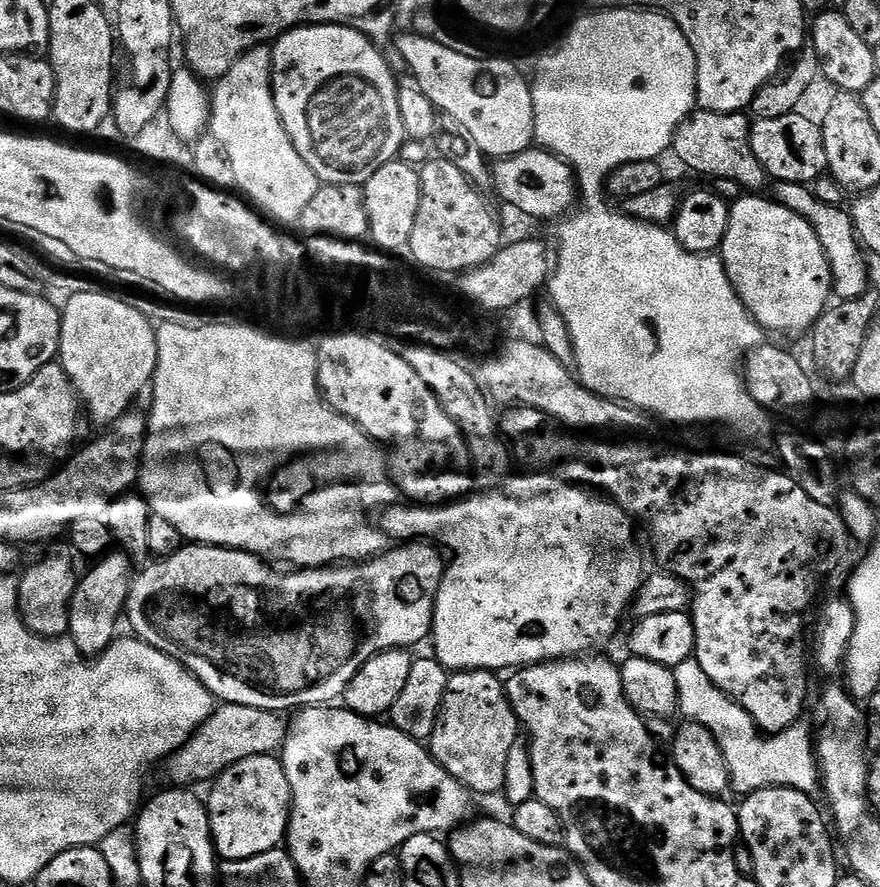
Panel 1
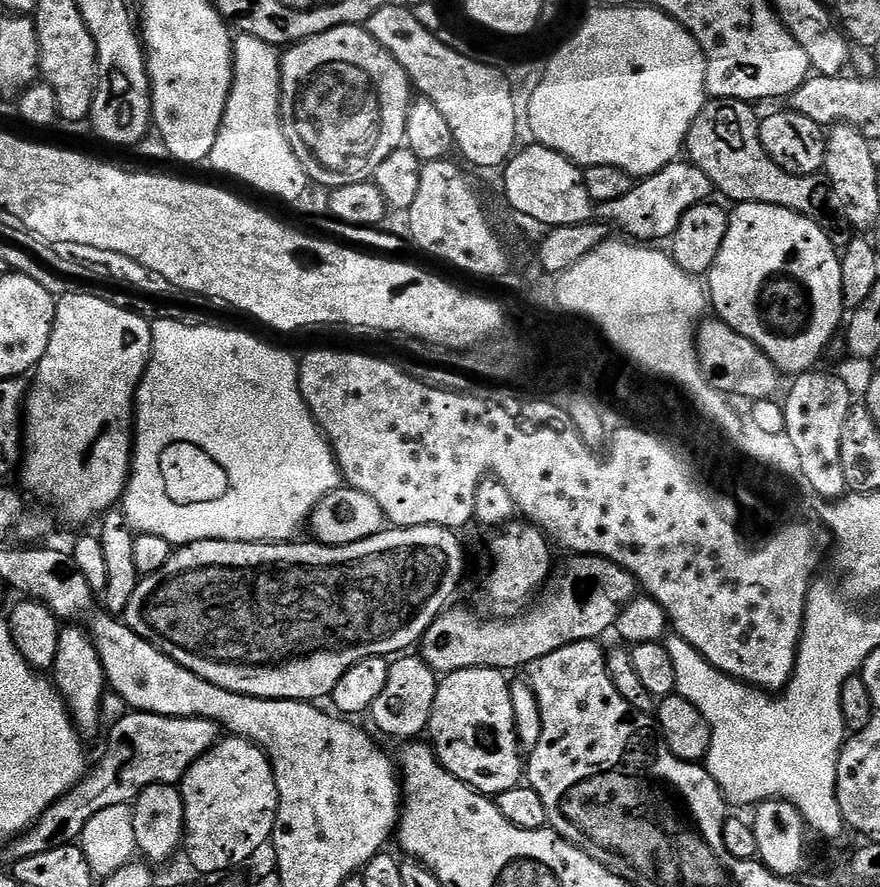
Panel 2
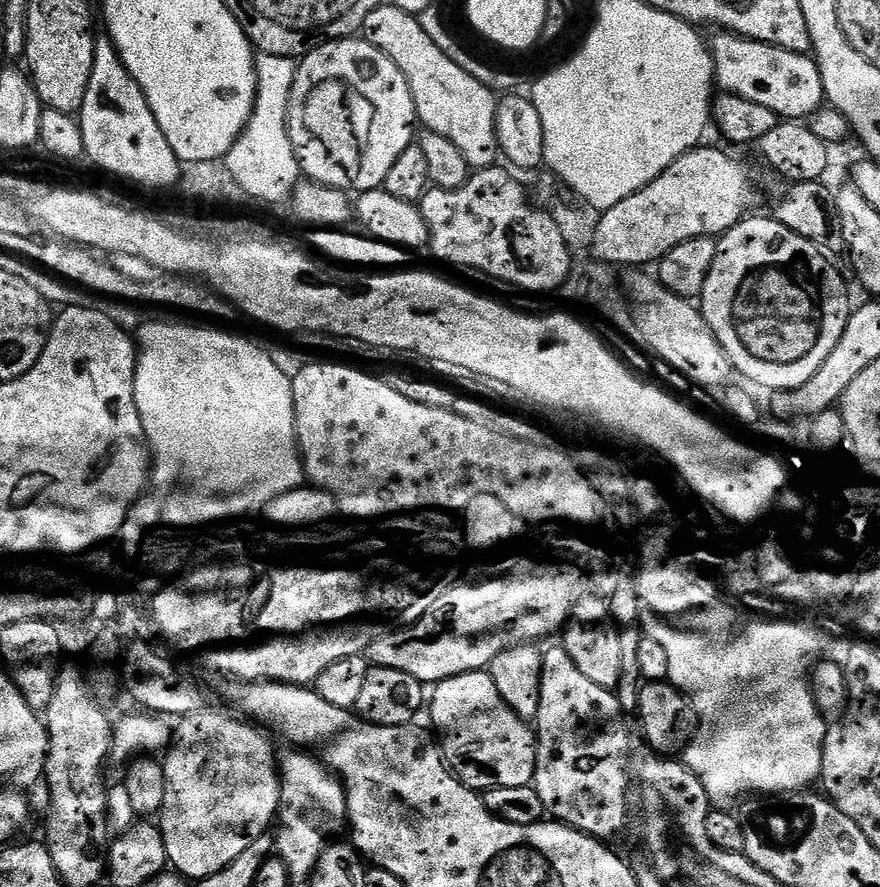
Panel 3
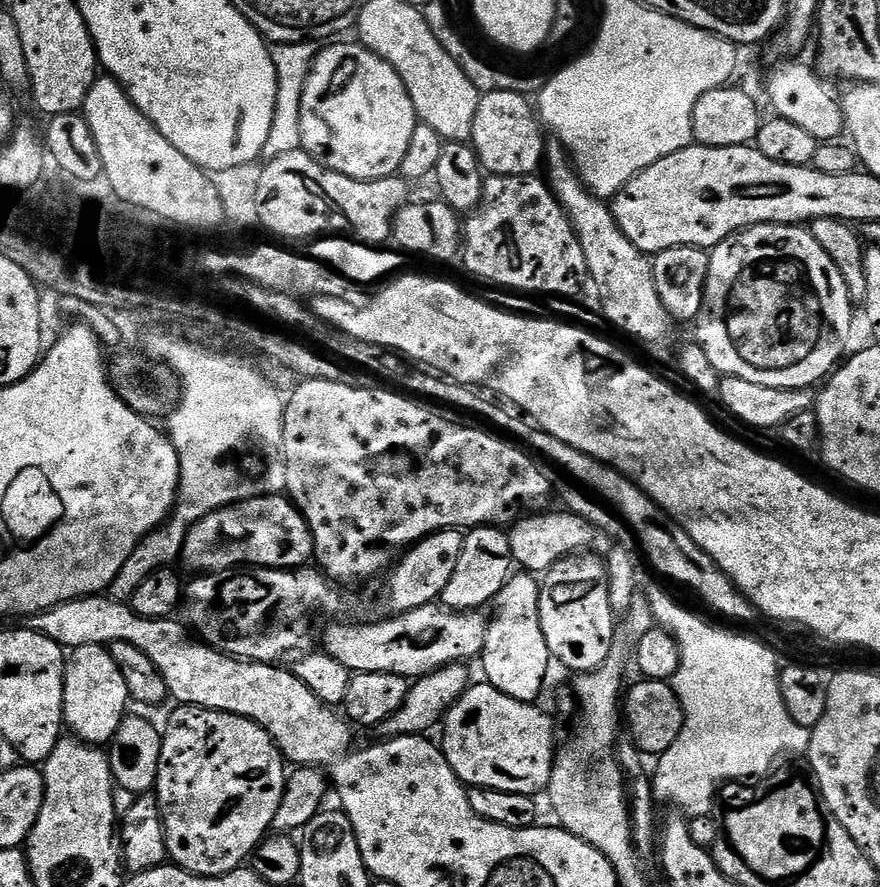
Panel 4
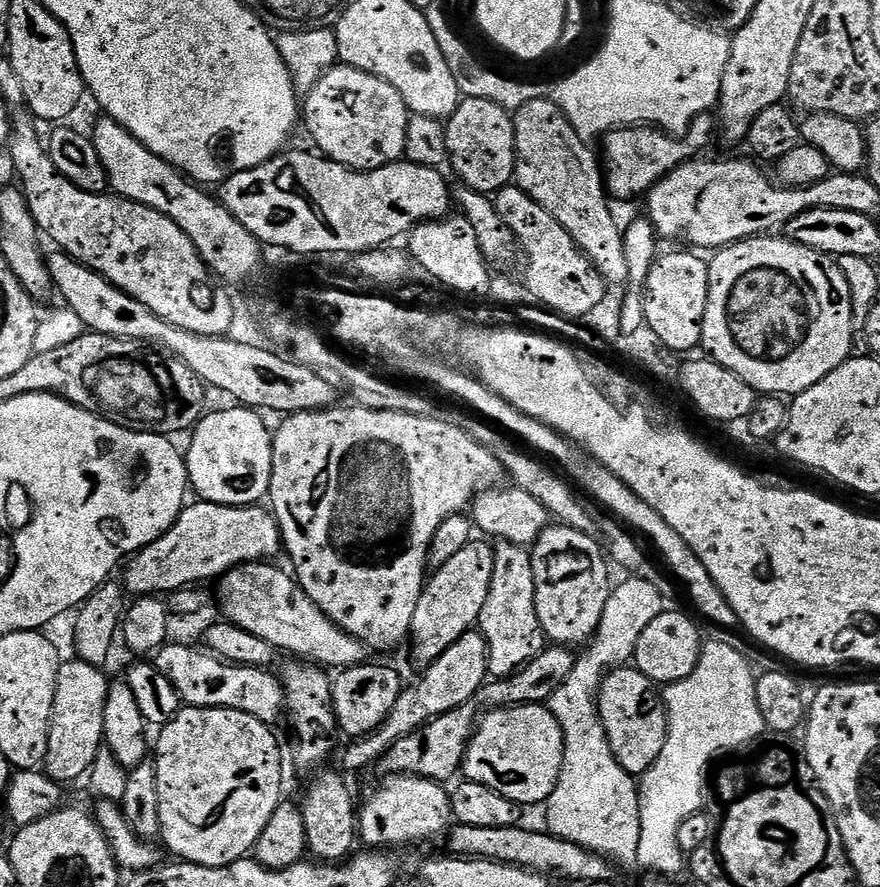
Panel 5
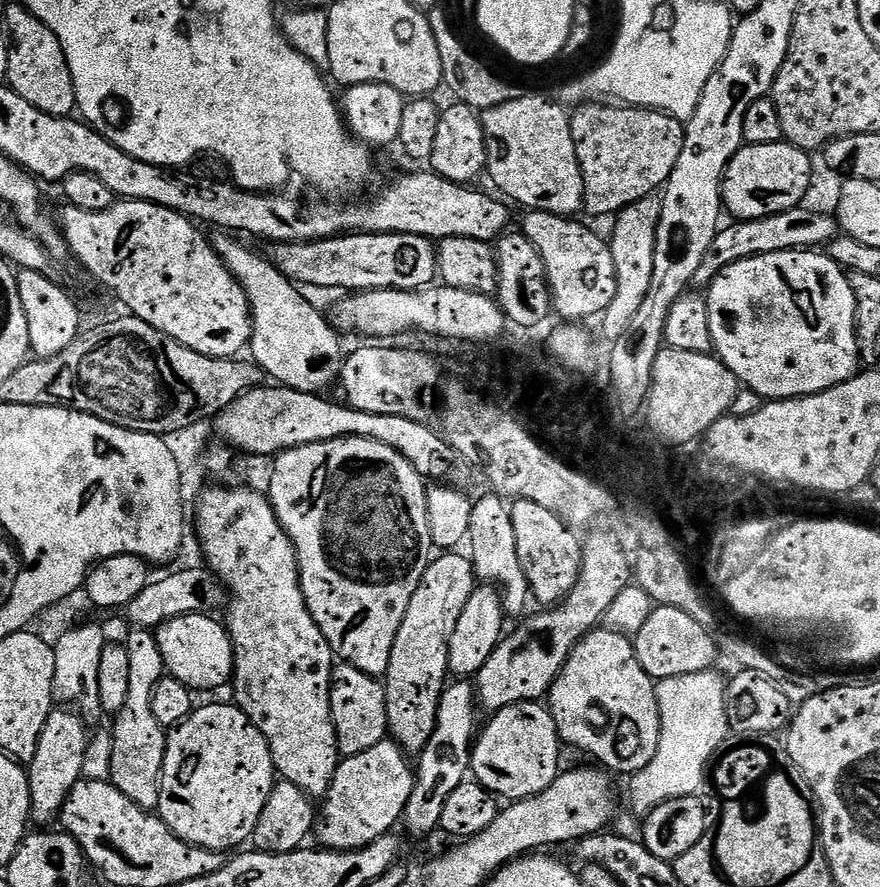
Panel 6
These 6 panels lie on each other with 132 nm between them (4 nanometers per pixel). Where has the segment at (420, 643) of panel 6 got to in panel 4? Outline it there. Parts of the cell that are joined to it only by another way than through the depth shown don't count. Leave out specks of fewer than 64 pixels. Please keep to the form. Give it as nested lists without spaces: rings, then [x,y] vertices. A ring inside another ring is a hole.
[[[496,526],[473,528],[464,537],[462,554],[458,554],[458,566],[454,566],[454,575],[446,582],[439,603],[456,612],[474,612],[483,609],[483,604],[491,605],[496,596],[514,575],[514,561],[507,531]]]

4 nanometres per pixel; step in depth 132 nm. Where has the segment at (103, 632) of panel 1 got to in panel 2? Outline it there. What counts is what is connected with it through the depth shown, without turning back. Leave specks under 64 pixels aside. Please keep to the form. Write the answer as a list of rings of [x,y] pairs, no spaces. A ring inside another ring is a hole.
[[[64,626],[58,638],[58,654],[54,665],[54,683],[68,705],[72,722],[85,737],[92,736],[100,724],[100,703],[106,693],[104,667],[91,635],[80,626]]]

